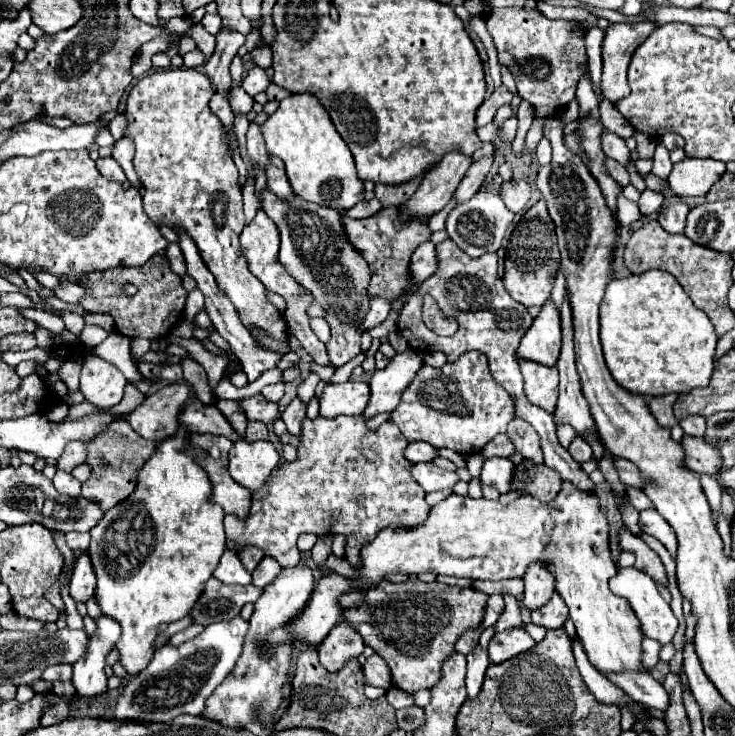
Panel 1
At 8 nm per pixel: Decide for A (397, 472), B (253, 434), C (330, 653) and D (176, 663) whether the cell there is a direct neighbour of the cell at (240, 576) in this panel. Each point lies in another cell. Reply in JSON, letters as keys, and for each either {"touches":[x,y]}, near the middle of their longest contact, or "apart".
{"A":{"touches":[232,550]},"B":"apart","C":"apart","D":"apart"}

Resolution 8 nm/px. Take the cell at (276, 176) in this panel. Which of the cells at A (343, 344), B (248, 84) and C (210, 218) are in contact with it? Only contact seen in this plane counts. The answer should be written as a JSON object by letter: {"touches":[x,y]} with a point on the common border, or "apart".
{"A":{"touches":[277,196]},"B":"apart","C":"apart"}

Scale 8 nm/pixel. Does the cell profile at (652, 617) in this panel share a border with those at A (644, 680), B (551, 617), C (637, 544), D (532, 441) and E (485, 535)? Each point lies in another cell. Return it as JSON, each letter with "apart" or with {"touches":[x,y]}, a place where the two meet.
{"A":"apart","B":"apart","C":{"touches":[645,572]},"D":"apart","E":{"touches":[627,601]}}

